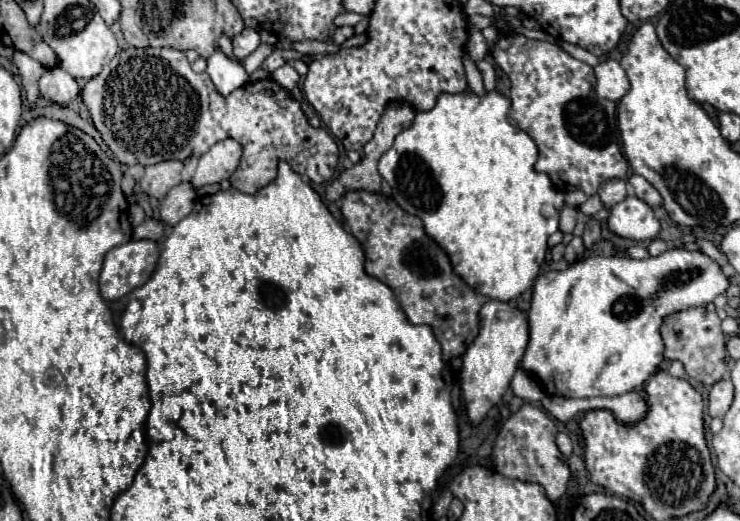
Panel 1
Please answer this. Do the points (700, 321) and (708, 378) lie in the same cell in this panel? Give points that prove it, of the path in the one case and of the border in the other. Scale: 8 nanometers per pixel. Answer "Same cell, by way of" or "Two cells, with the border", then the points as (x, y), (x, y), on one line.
Same cell, by way of (702, 373)

